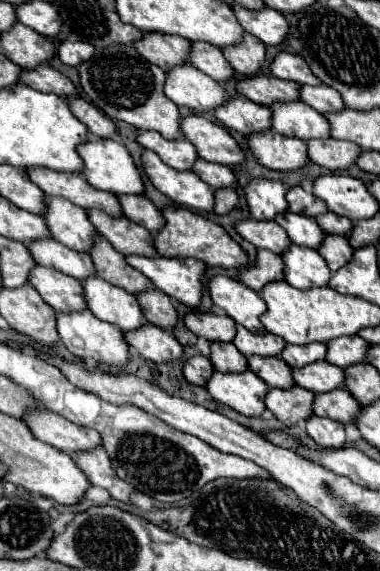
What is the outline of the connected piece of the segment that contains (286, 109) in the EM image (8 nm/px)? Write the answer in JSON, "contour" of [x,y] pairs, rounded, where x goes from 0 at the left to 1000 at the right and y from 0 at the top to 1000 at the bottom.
{"contour":[[[797,177],[718,180],[708,191],[713,191],[713,222],[739,236],[787,240],[797,247],[866,240],[866,212]]]}

